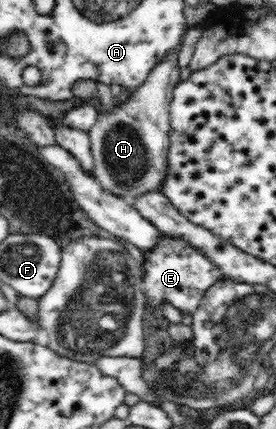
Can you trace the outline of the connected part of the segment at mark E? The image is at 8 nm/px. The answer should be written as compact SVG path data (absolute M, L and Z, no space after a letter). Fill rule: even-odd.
M164 235L156 244L157 248L144 255L145 275L142 277L145 301L151 306L159 306L169 302L183 315L193 315L199 307L201 298L216 281L225 277L222 271L201 250L193 248L191 244Z

